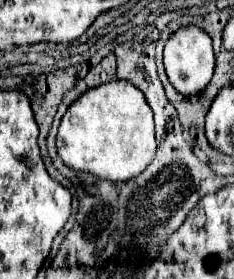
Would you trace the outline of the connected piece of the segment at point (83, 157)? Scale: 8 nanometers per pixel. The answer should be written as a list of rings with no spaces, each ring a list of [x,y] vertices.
[[[111,80],[85,92],[85,96],[79,96],[79,100],[67,108],[57,132],[57,154],[63,164],[77,172],[87,172],[113,184],[121,184],[125,180],[131,180],[133,176],[139,176],[155,158],[155,148],[157,144],[153,112],[145,100],[145,94],[141,94],[131,82],[125,80]]]

